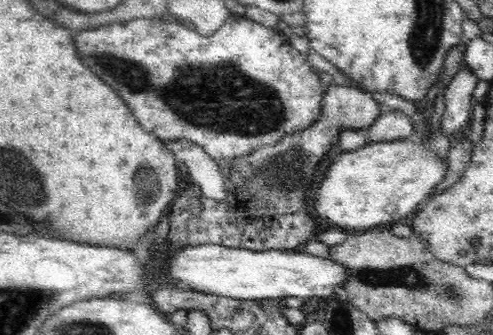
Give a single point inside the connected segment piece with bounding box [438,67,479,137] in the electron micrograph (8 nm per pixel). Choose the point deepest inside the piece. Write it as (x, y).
(458, 94)

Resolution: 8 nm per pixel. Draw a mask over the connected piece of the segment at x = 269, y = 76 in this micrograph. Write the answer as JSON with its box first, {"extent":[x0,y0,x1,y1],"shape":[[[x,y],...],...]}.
{"extent":[74,14,325,161],"shape":[[[231,14],[216,32],[209,35],[203,35],[189,23],[168,23],[160,17],[122,20],[78,32],[74,35],[74,42],[78,44],[75,48],[77,48],[77,52],[79,52],[79,56],[84,60],[86,66],[111,88],[114,88],[114,91],[118,92],[120,97],[126,101],[126,105],[134,114],[140,127],[156,135],[163,142],[168,140],[191,140],[192,143],[202,145],[202,148],[212,158],[225,158],[228,161],[228,158],[238,158],[238,156],[252,154],[260,146],[276,144],[284,136],[312,127],[321,116],[322,99],[325,93],[322,91],[321,80],[316,74],[317,72],[307,62],[306,54],[292,48],[288,37],[276,28],[264,27],[245,16]]]}

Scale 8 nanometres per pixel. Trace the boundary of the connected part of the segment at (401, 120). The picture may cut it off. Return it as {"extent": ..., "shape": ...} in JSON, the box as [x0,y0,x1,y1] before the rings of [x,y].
{"extent":[370,112,414,142],"shape":[[[402,112],[384,113],[370,126],[371,142],[410,139],[414,134],[412,120]]]}

